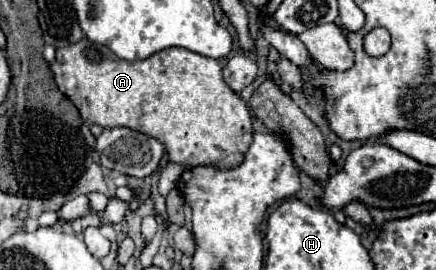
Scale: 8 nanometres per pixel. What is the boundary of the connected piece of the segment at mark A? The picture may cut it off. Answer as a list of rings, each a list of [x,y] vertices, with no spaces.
[[[81,39],[79,43],[57,49],[57,59],[51,65],[55,83],[71,103],[79,109],[81,119],[87,123],[97,123],[101,127],[129,127],[149,137],[159,139],[169,155],[169,161],[197,167],[213,165],[219,171],[237,167],[253,139],[251,113],[239,93],[231,91],[221,73],[221,63],[217,59],[193,53],[189,49],[171,47],[163,49],[143,61],[125,61],[119,59],[111,49]]]

